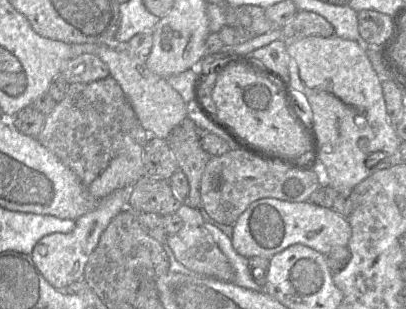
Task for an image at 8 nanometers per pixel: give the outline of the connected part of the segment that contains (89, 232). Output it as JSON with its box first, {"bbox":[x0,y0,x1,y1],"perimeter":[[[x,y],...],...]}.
{"bbox":[31,188,130,290],"perimeter":[[[130,188],[116,190],[99,200],[92,211],[76,220],[75,229],[72,232],[52,233],[44,236],[35,244],[31,253],[32,260],[51,286],[64,290],[71,283],[83,279],[86,263],[98,245],[101,234],[116,215],[128,209]]]}

